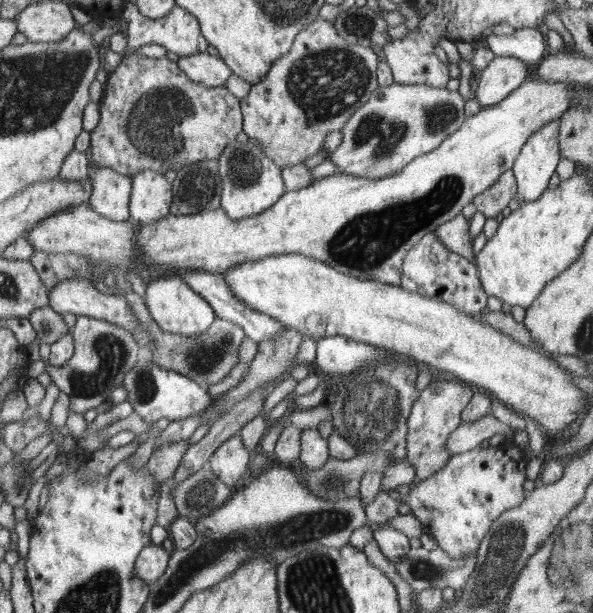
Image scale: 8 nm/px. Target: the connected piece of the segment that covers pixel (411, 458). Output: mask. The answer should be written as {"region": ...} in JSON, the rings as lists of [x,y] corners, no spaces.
{"region":[[[435,381],[421,392],[421,398],[414,403],[412,414],[409,418],[409,454],[407,461],[417,468],[417,476],[421,480],[432,476],[434,472],[442,470],[449,460],[450,452],[444,450],[444,443],[448,435],[456,430],[462,423],[462,411],[470,402],[476,389],[466,382]]]}

